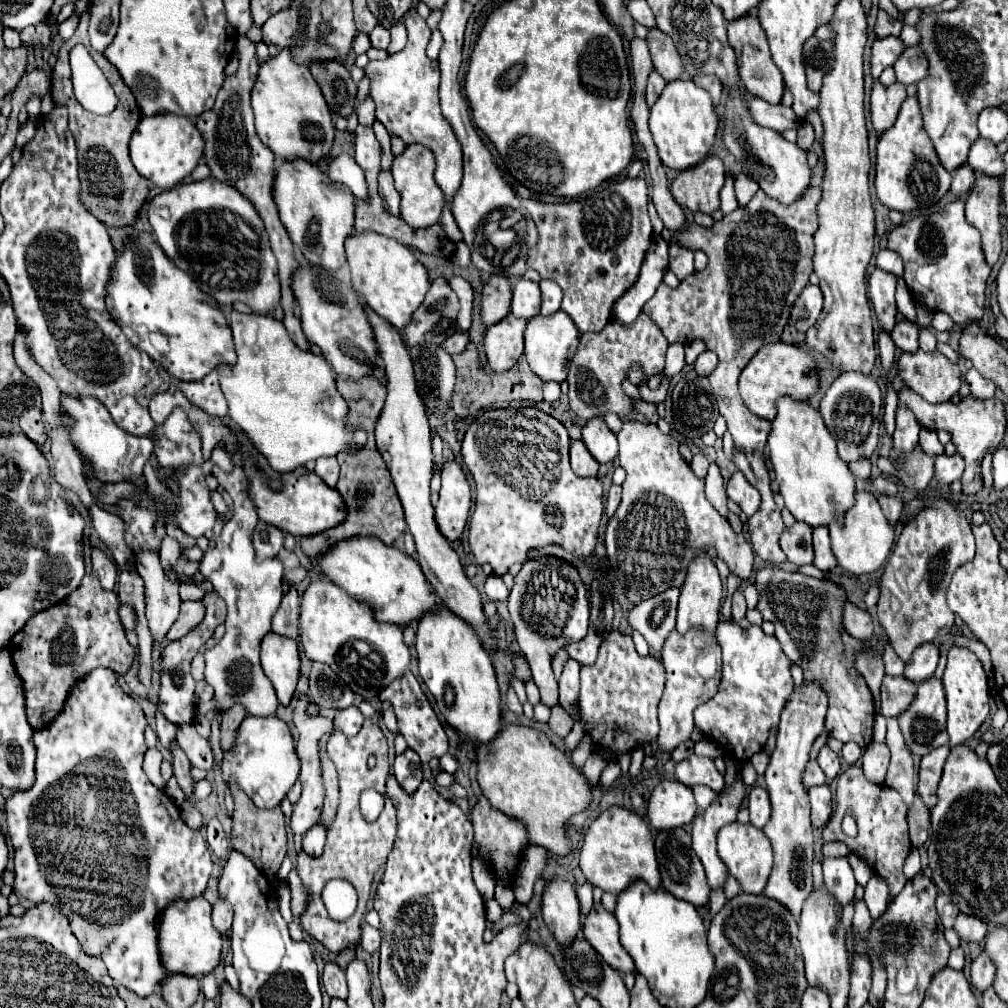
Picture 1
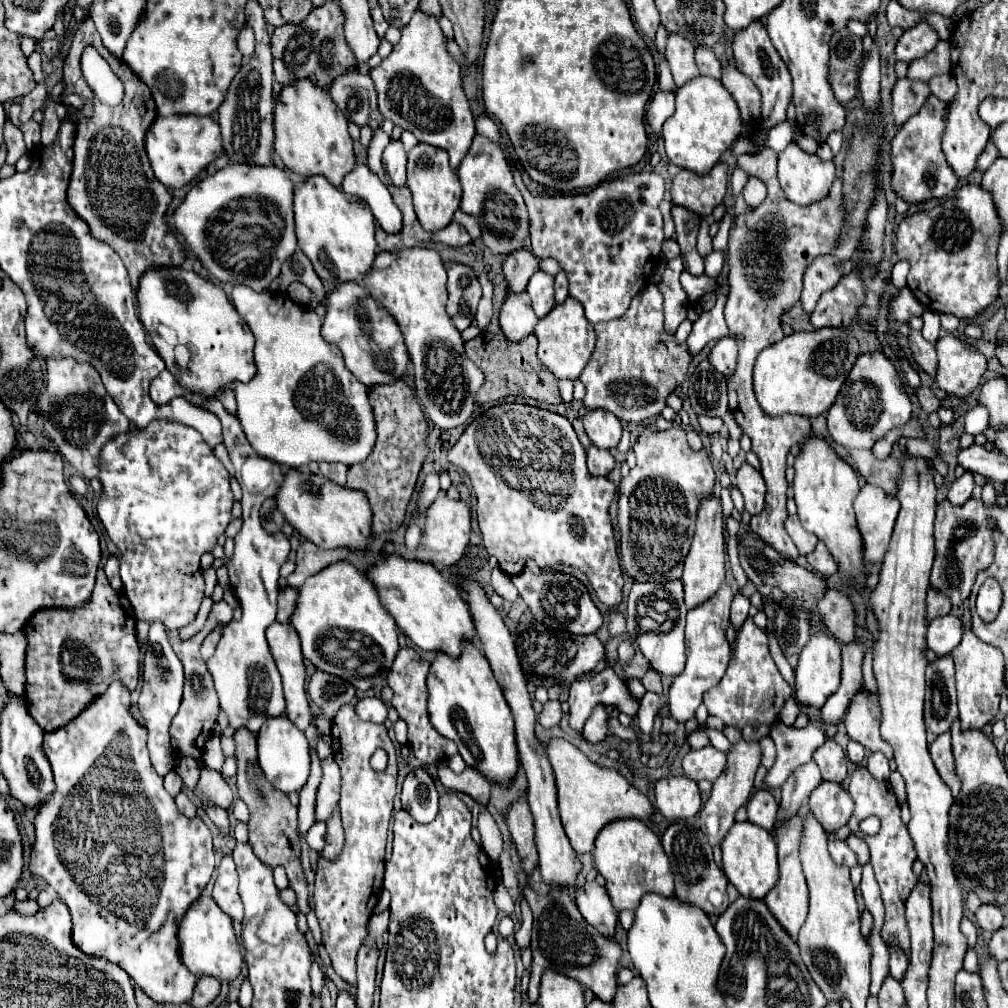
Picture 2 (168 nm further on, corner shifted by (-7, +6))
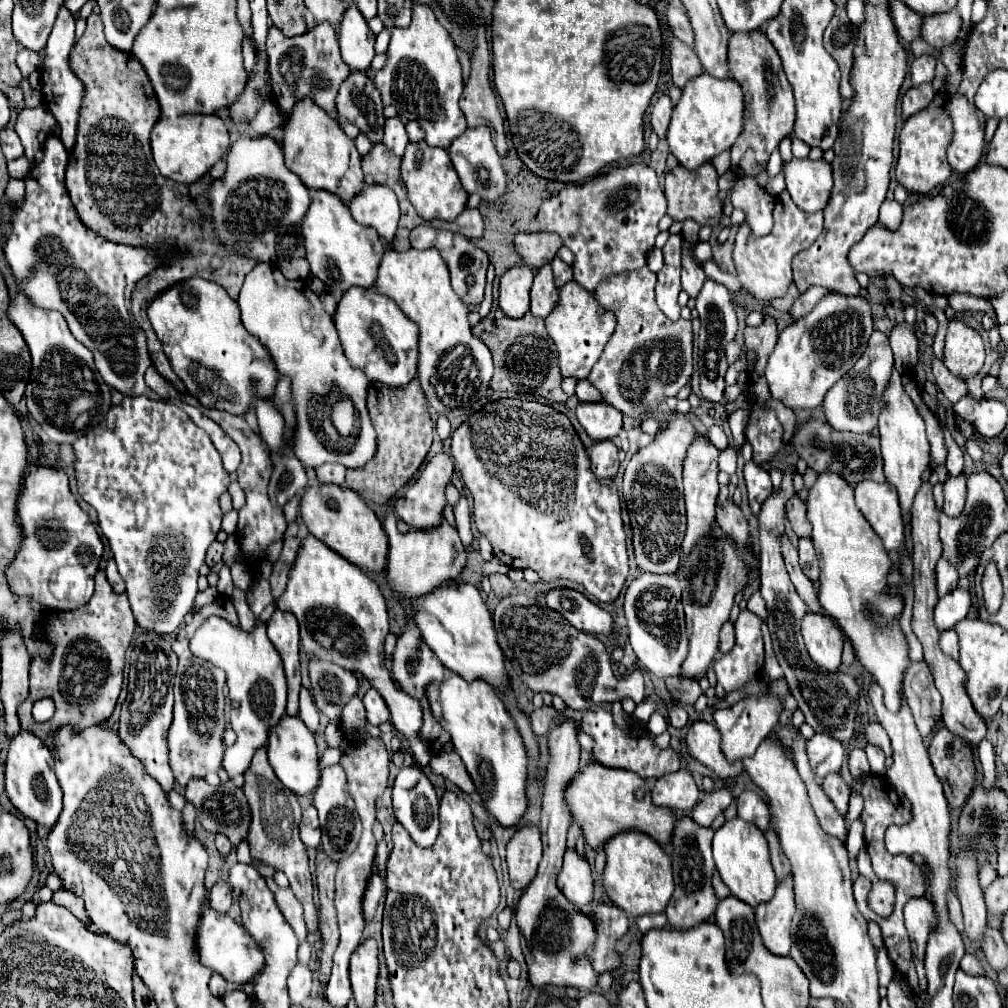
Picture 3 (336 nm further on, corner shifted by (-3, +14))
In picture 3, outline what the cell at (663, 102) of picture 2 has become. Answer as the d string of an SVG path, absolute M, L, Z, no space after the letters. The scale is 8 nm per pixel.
M664 94L664 96L660 96L660 98L654 102L652 112L650 112L652 128L654 128L654 132L658 134L660 140L666 138L668 124L670 124L670 116L672 116L672 102L670 102L670 98Z

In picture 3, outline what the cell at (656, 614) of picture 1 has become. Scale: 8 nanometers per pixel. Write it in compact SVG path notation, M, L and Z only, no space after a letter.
M643 572L638 580L630 584L624 610L628 622L628 640L640 664L656 678L682 676L682 662L688 656L688 634L684 626L678 578L674 574L658 576Z

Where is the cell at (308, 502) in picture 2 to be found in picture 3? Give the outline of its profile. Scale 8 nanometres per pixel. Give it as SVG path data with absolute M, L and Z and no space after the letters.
M320 484L304 488L300 504L302 518L310 534L324 542L328 548L332 548L336 554L368 572L382 572L386 568L388 536L376 514L366 506L366 502L358 494L350 492L348 488Z

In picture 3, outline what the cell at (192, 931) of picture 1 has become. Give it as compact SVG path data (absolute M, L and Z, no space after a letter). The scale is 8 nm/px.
M208 904L204 906L198 926L198 954L202 964L236 986L252 982L264 970L264 954L260 944L242 928L242 924L234 922L228 914L210 910Z

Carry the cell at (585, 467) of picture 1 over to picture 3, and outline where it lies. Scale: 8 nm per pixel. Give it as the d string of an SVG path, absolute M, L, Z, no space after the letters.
M612 440L596 442L590 448L590 458L592 458L592 472L598 478L614 478L618 474L618 468L620 468L618 448Z

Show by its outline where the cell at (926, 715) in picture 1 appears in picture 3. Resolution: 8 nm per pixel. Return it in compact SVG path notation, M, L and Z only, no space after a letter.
M950 628L948 632L942 632L942 636L940 636L940 646L942 646L942 650L944 650L948 656L952 656L954 660L958 660L958 634L956 634L954 628Z

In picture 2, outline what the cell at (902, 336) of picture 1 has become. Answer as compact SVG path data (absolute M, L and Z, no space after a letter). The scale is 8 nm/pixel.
M912 330L908 334L908 346L912 350L914 360L922 370L926 370L930 376L934 376L934 366L936 366L936 348L934 344L926 342L924 336L918 330Z

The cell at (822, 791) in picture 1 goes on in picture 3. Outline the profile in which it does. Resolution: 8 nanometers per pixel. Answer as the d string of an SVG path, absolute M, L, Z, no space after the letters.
M830 774L824 778L822 782L824 792L828 794L828 798L834 802L834 806L838 808L838 812L846 814L848 812L848 796L850 796L850 788L846 786L846 782L840 778L840 774Z

